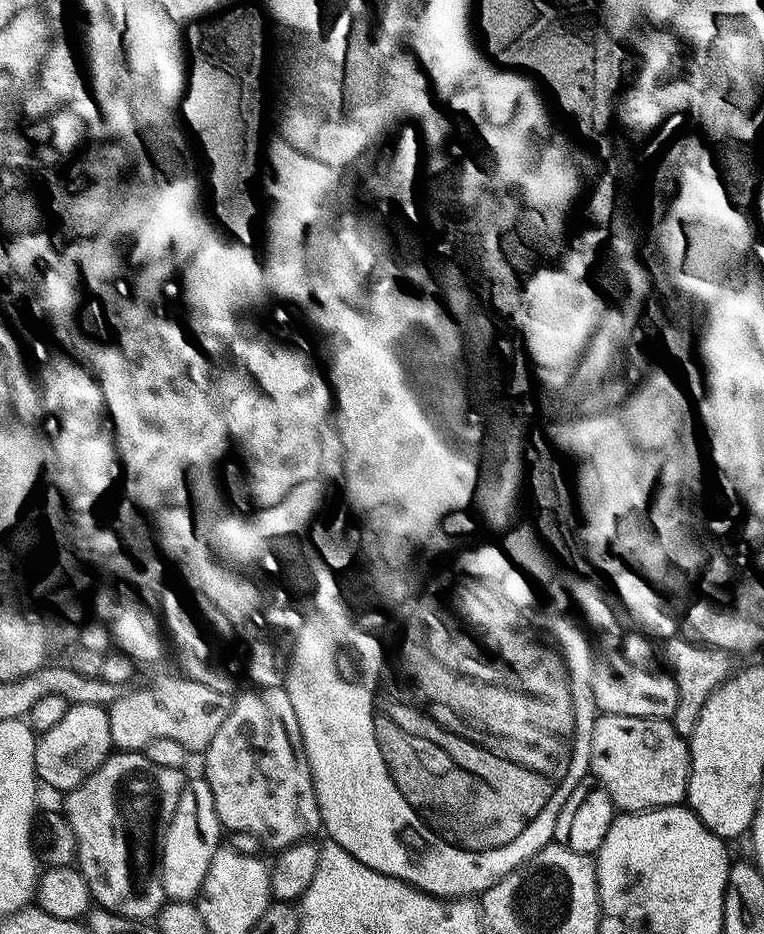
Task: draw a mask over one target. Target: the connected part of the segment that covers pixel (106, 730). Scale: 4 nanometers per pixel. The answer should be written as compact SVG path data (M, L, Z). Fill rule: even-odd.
M95 703L73 704L62 724L34 748L34 772L60 794L67 794L82 786L103 764L112 757L114 741L110 722L103 707Z

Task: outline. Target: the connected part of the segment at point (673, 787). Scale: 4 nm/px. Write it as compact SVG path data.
M668 718L600 720L592 729L587 771L600 783L616 812L646 812L662 804L679 804L687 801L694 790L694 744Z

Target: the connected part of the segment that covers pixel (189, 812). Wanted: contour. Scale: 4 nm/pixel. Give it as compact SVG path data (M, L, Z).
M189 775L180 788L166 834L162 834L160 843L160 886L163 895L191 897L198 882L202 882L204 875L213 867L212 859L216 856L220 840L222 833L214 806L212 783L207 775Z

